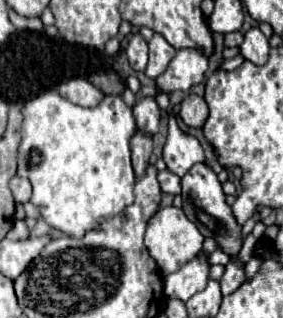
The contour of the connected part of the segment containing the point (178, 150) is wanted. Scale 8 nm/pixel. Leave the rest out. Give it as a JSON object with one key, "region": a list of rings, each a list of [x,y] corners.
{"region":[[[177,103],[169,114],[168,134],[165,149],[163,149],[163,159],[167,163],[167,169],[175,175],[185,175],[185,171],[189,171],[189,167],[193,167],[193,163],[205,163],[205,153],[201,143],[193,137],[183,133],[175,118],[180,111],[180,104]]]}

